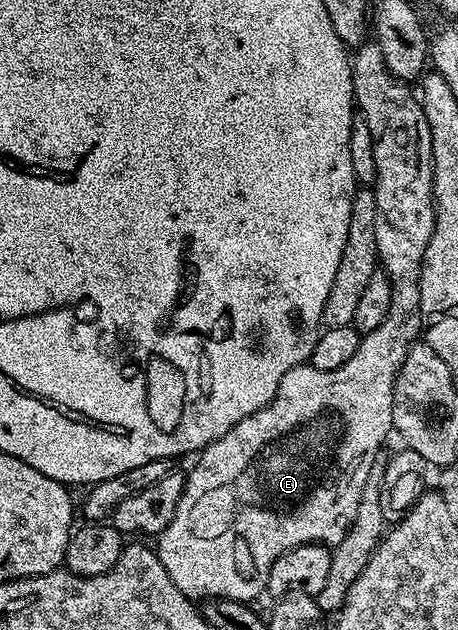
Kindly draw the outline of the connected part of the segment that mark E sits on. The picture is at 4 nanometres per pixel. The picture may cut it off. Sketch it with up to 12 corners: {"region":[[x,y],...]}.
{"region":[[351,58],[391,284],[347,364],[292,366],[196,455],[156,535],[188,598],[246,604],[339,545],[423,334],[431,128]]}

